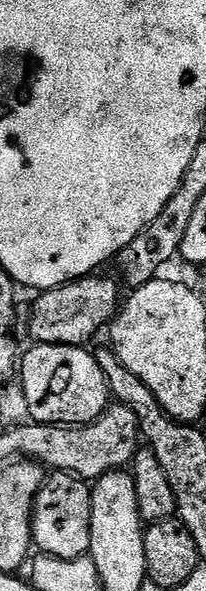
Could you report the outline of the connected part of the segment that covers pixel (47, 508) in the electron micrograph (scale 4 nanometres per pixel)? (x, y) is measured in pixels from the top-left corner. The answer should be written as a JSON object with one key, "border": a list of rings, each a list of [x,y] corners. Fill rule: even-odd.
{"border":[[[51,471],[34,499],[33,547],[39,553],[65,560],[81,560],[92,542],[91,485],[72,472]]]}

